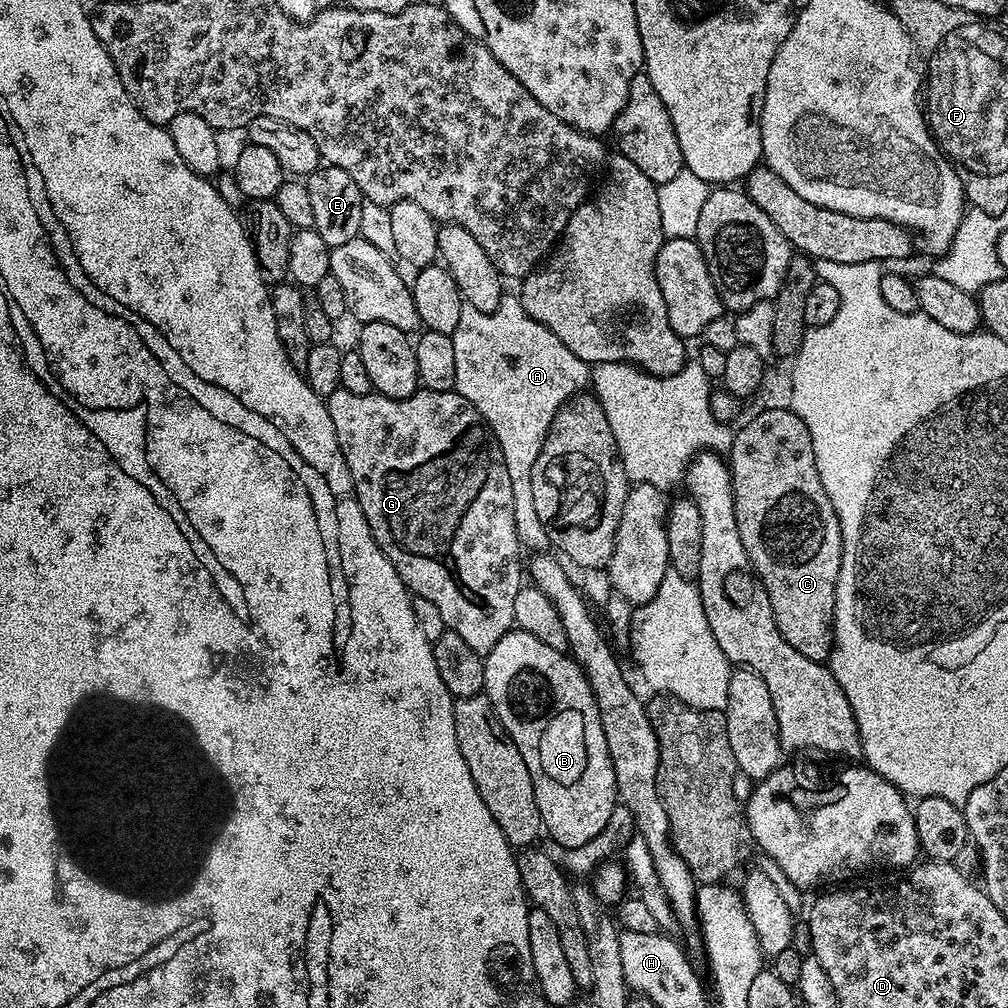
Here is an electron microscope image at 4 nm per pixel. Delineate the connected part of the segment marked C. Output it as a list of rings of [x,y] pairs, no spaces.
[[[791,407],[768,408],[735,429],[732,447],[726,456],[728,469],[732,472],[734,494],[734,518],[738,522],[738,534],[742,534],[742,546],[746,546],[748,562],[752,571],[762,582],[774,610],[774,622],[798,650],[811,660],[827,661],[832,655],[832,620],[836,601],[838,570],[842,566],[842,530],[830,506],[830,498],[818,478],[818,466],[814,458],[814,442],[806,422],[794,414]]]

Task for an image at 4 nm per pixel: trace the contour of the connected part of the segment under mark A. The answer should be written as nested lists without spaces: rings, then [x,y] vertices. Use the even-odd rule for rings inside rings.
[[[505,298],[498,310],[493,312],[483,312],[465,303],[462,314],[458,317],[458,326],[452,331],[451,337],[454,342],[455,391],[466,398],[466,402],[470,402],[474,410],[478,410],[502,450],[506,471],[510,474],[510,486],[514,490],[514,526],[521,545],[525,549],[547,549],[549,543],[546,526],[534,510],[534,482],[530,482],[530,474],[534,470],[534,462],[538,462],[538,454],[560,409],[573,396],[583,393],[589,387],[590,366],[582,362],[578,354],[573,354],[558,339],[558,334],[546,330],[542,322],[530,318],[519,298]]]

